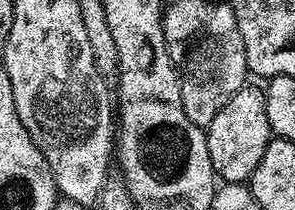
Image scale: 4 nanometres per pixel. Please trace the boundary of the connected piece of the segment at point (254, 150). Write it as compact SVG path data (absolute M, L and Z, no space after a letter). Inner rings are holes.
M247 84L241 90L237 90L229 100L220 108L220 112L212 120L212 124L205 127L206 143L208 144L208 156L212 160L212 168L215 175L226 184L242 184L256 172L256 164L260 164L260 156L264 156L264 148L268 148L272 137L272 131L266 115L266 95L253 84Z

